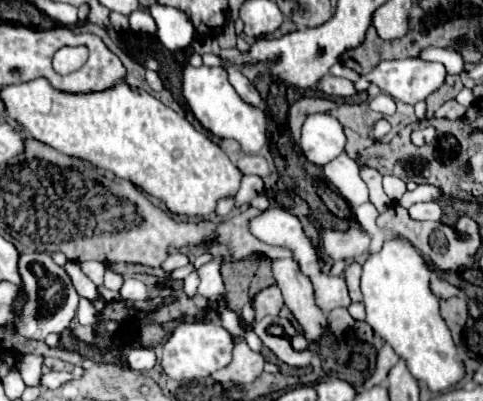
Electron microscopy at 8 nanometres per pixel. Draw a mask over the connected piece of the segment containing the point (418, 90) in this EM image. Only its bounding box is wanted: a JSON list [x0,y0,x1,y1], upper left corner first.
[355,58,447,106]

